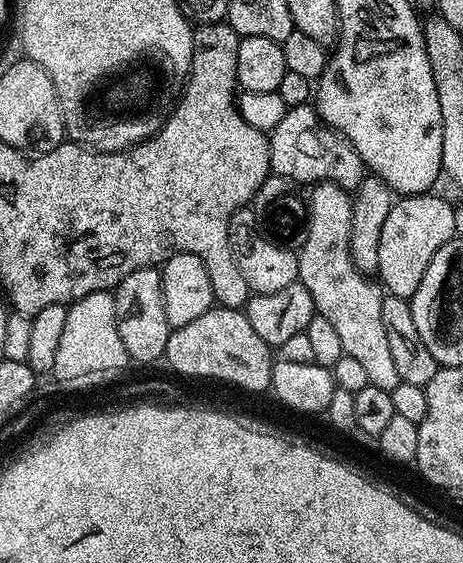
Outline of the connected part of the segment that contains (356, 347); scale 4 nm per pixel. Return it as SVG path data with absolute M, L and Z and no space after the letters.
M334 182L317 183L315 187L311 189L311 192L312 197L309 195L306 200L306 207L308 210L308 233L306 234L306 242L298 249L298 255L296 257L296 261L298 262L298 283L302 286L306 286L306 290L312 299L312 307L315 315L326 318L326 322L330 322L331 328L337 332L338 339L342 341L344 355L354 358L362 365L369 384L373 384L382 390L391 392L392 388L398 386L401 380L398 378L398 370L394 367L394 358L390 355L390 345L386 342L386 329L382 326L382 302L384 301L382 288L375 279L369 278L365 273L360 271L360 268L355 261L352 260L352 251L350 250L350 214L352 213L352 196L350 195L349 189L339 188Z

